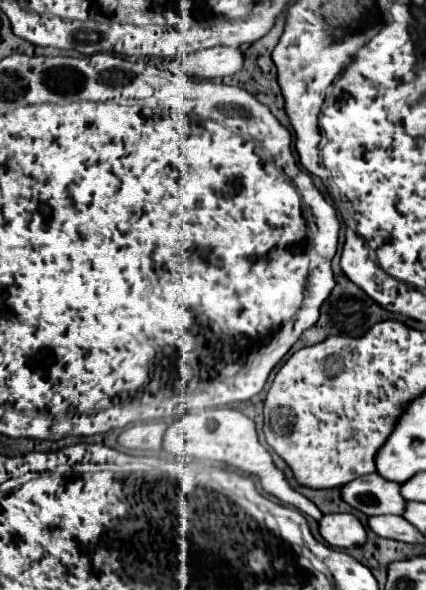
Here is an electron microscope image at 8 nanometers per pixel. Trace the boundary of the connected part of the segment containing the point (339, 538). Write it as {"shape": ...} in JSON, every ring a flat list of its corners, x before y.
{"shape":[[330,513,320,519,320,535,332,547,352,549,366,543,366,529,352,513]]}

